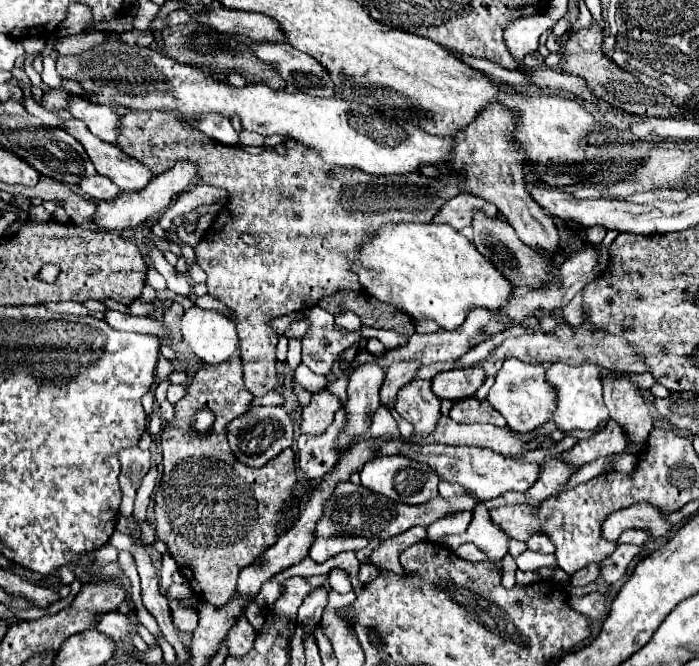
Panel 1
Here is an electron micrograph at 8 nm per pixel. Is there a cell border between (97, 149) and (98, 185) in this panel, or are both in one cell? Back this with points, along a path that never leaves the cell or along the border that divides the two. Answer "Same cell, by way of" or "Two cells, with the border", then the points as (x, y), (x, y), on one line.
Two cells, with the border (97, 173), (103, 174), (104, 176), (109, 176), (112, 179), (112, 182), (118, 185), (118, 188), (120, 188), (121, 191)

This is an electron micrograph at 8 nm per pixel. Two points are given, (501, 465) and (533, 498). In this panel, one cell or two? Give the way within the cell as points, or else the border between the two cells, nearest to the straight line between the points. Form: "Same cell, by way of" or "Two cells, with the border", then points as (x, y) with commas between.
Two cells, with the border (484, 501), (499, 498), (511, 491), (526, 493), (540, 478), (541, 464)

